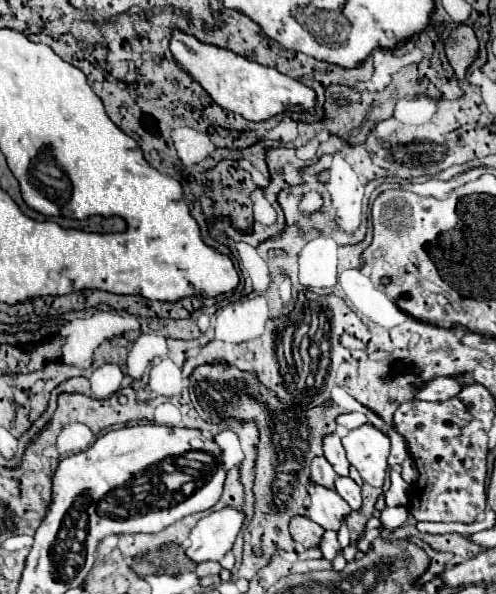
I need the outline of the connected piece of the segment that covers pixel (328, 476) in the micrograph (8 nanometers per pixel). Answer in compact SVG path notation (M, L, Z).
M323 456L313 458L313 462L311 462L311 482L313 484L335 490L335 478L337 478L337 474L335 474L333 466Z

